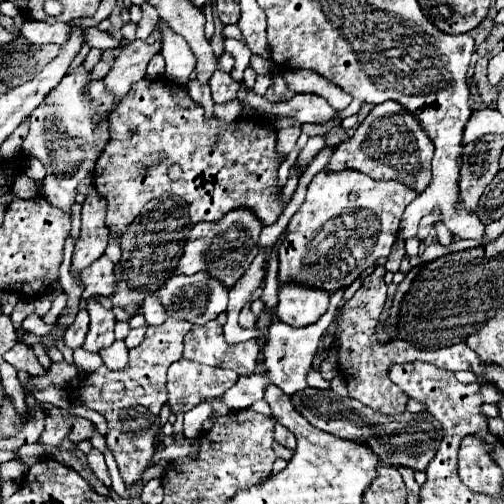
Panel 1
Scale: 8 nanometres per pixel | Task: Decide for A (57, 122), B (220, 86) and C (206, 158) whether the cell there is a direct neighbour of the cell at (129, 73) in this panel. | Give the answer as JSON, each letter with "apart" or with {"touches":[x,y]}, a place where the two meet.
{"A":{"touches":[108,92]},"B":"apart","C":{"touches":[128,91]}}

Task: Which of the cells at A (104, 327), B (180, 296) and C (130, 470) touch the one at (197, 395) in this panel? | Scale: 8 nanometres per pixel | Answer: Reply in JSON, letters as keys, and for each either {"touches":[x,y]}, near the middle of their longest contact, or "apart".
{"A":"apart","B":"apart","C":{"touches":[166,377]}}

